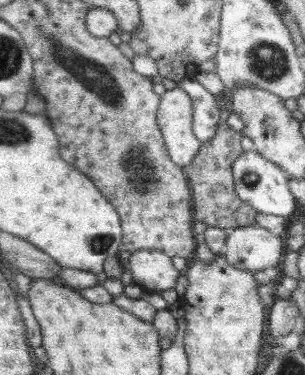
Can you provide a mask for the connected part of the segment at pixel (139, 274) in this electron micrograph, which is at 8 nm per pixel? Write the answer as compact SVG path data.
M150 250L131 252L128 267L133 282L149 291L172 289L176 286L179 272L165 253Z

